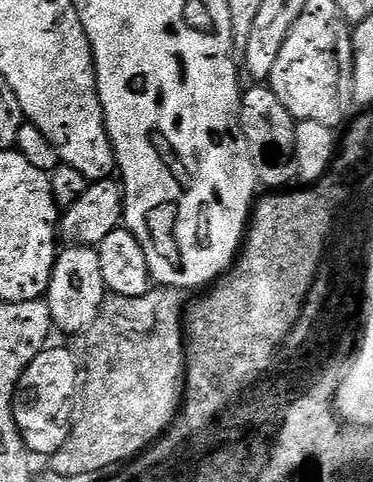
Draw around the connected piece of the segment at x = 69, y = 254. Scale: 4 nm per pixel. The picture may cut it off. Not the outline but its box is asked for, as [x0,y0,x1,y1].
[46,247,106,337]

